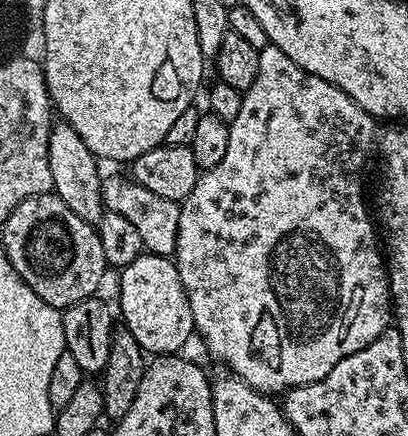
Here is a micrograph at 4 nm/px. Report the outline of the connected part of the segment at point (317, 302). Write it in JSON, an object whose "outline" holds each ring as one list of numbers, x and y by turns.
{"outline":[[272,44,264,46,263,49,259,50,259,73,255,75,255,84,251,84,251,88,243,91,239,116,235,116,235,120,229,123,227,152,223,155,223,160,219,160,219,164,215,164,215,168,198,173,195,188,191,188,191,196,187,196,179,204,181,211,179,212,179,236,177,237,175,261,179,276,183,280,183,288,187,292,187,300,191,304,193,329,199,338,201,334,211,357,218,358,225,365,222,367,228,373,236,374,238,378,244,380,251,388,258,390,260,394,281,396,284,395,285,391,293,390,297,386,311,384,315,380,323,380,323,376,327,376,327,372,331,372,331,368,335,368,335,364,339,364,339,360,367,348,367,344,371,344,371,340,375,340,391,324,391,295,389,293,387,262,383,257,382,247,379,245,379,230,371,217,370,203,369,206,365,203,365,169,369,166,369,157,375,154,375,143,379,138,377,126,379,126,378,119,374,118,372,114,368,114,363,108,359,108,359,104,355,104,355,100,351,100,351,96,347,96,342,90,335,88,335,84,327,84,327,80,319,80,319,76,311,76,311,72,299,68,299,64,295,64,295,60,291,60,291,56,287,56,287,52,283,52,278,46]]}

